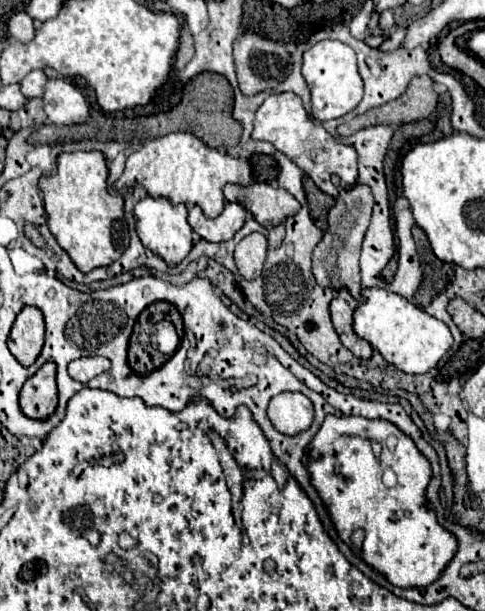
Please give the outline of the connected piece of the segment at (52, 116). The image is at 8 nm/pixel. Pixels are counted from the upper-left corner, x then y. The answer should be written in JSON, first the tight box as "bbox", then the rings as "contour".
{"bbox":[43,80,91,126],"contour":[[[47,80],[43,110],[55,126],[73,126],[91,120],[89,106],[81,90],[65,80]]]}

